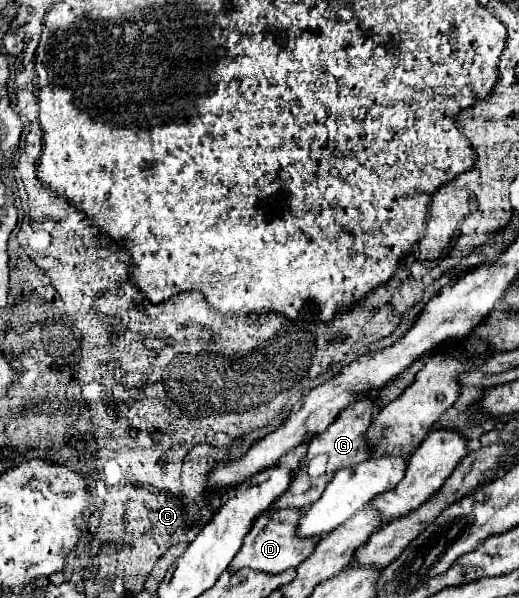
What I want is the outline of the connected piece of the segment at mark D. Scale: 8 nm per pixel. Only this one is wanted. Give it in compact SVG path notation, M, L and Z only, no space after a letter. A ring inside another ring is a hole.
M272 509L260 519L256 519L252 531L244 537L244 543L236 557L230 563L230 571L240 571L244 567L250 567L254 571L264 571L264 573L280 573L288 567L298 567L304 559L308 559L320 539L306 539L296 535L300 511L298 509Z

